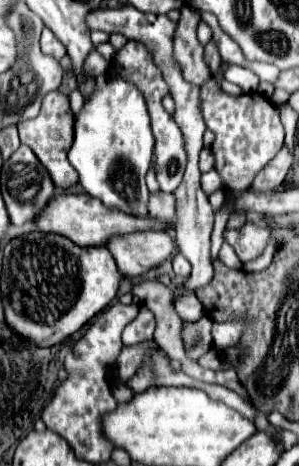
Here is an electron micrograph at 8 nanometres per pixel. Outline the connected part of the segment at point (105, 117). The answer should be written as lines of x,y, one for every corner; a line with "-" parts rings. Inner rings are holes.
102,73
96,81
96,93
84,103
76,117
76,135
68,159
88,195
100,199
110,209
148,219
150,191
146,187
146,173
152,161
154,137
144,97
134,85
122,81
120,77
116,81
108,81
108,75

